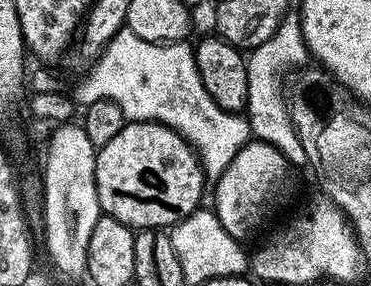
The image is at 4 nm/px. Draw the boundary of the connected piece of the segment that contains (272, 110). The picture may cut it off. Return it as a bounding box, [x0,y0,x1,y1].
[245,32,300,160]

